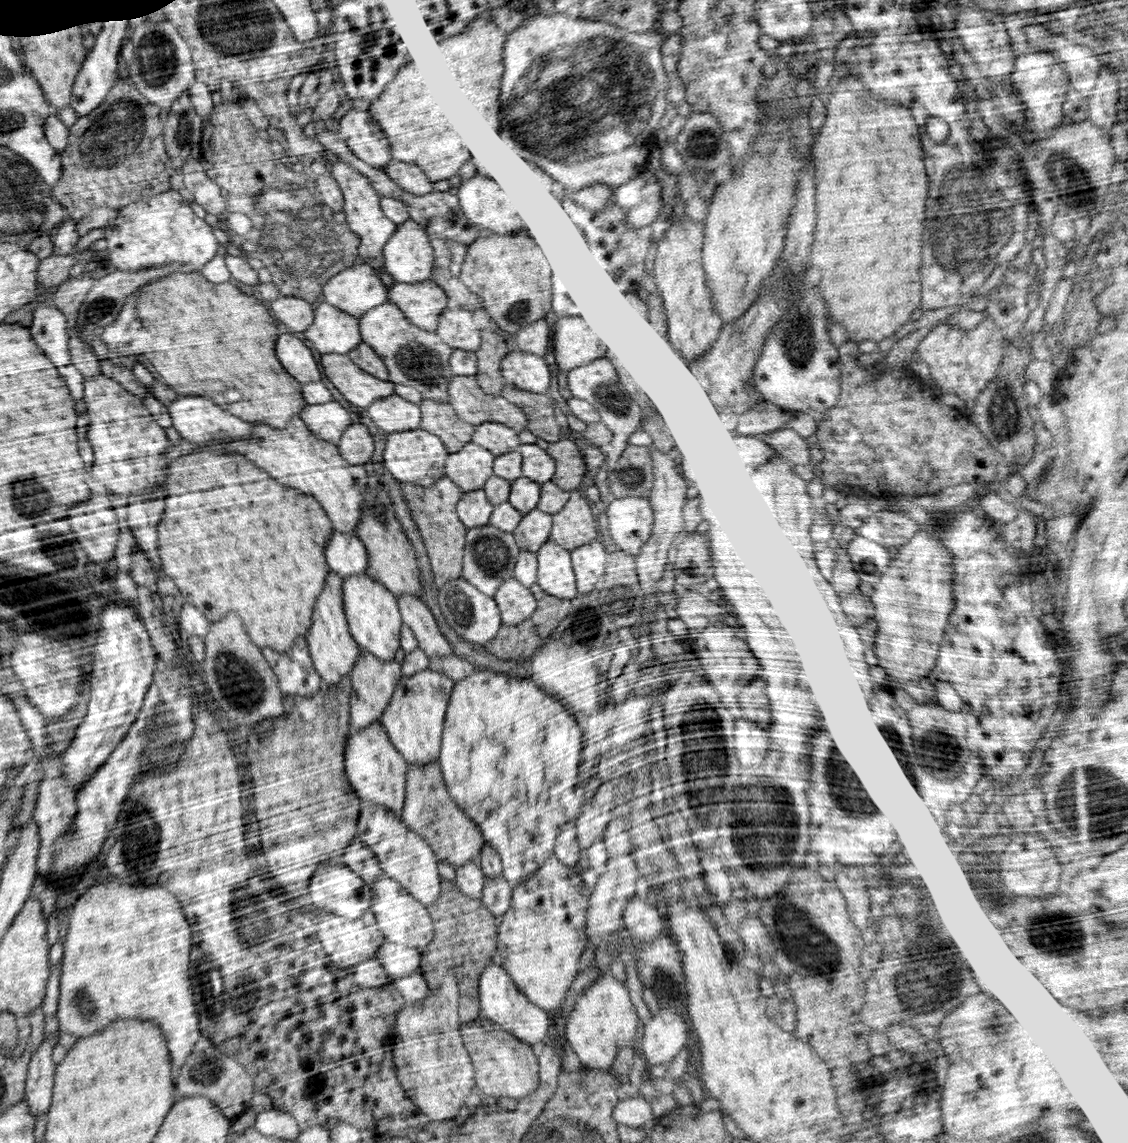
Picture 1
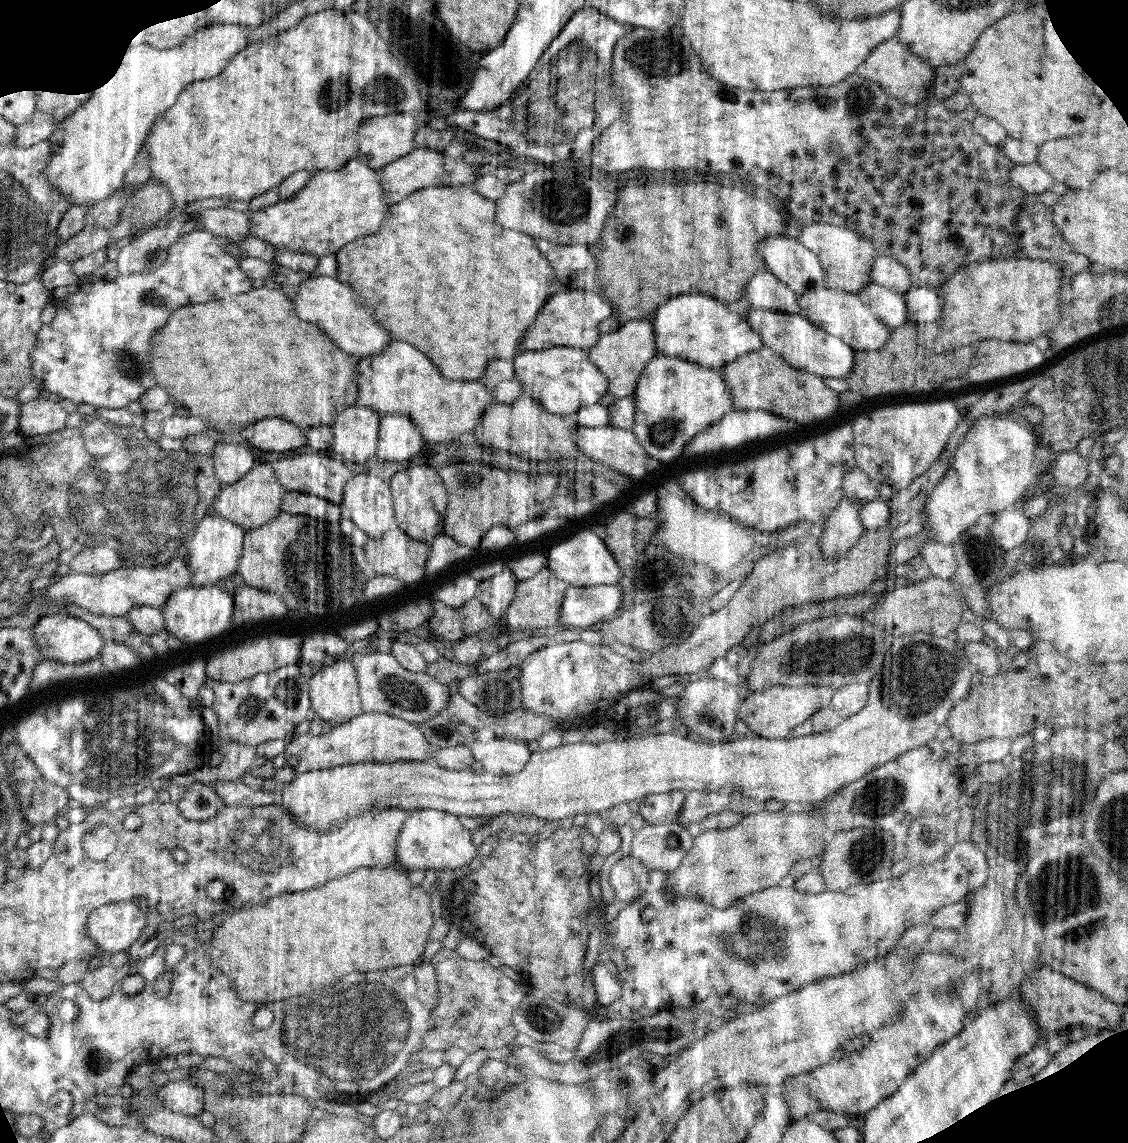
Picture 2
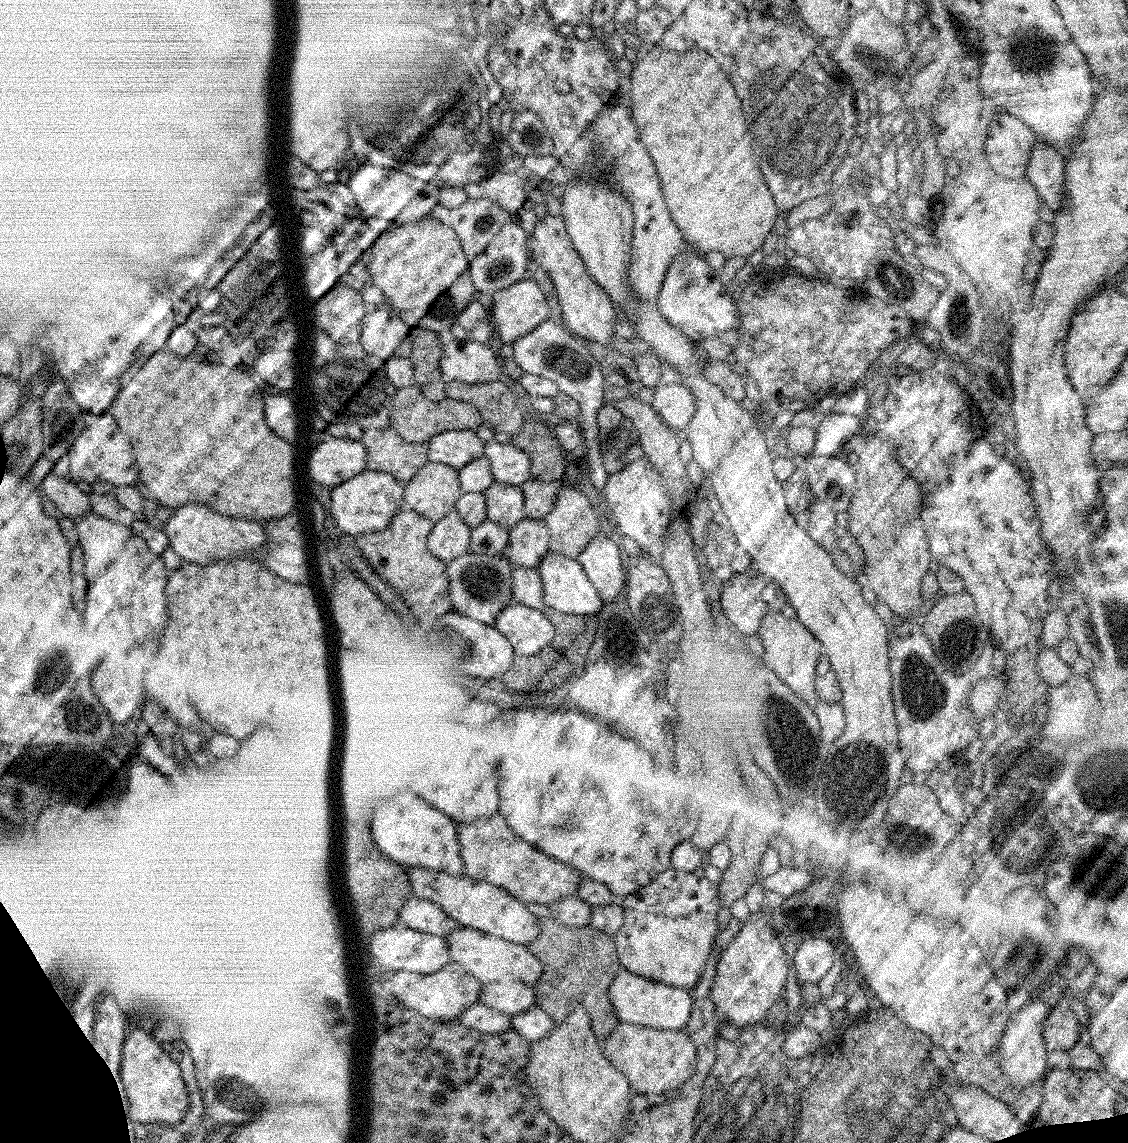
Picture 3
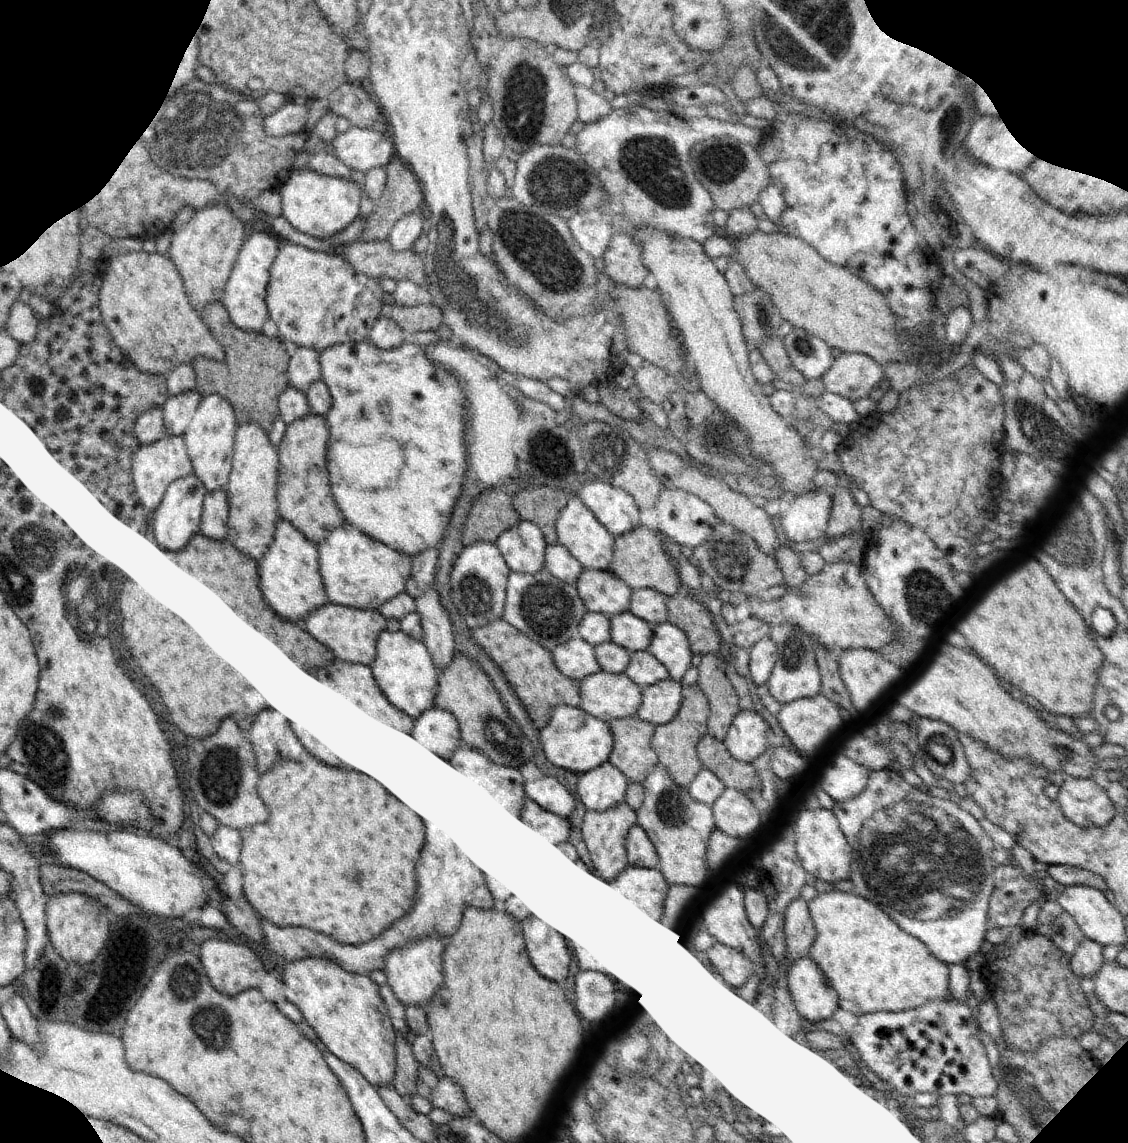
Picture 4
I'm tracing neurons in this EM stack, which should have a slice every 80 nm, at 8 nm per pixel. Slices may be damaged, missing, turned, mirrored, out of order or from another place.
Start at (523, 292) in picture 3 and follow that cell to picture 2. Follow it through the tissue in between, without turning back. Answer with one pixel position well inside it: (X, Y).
(334, 693)

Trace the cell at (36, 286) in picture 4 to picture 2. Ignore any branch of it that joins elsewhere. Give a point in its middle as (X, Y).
(1119, 224)

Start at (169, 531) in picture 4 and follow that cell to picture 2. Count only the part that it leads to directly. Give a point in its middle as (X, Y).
(790, 261)

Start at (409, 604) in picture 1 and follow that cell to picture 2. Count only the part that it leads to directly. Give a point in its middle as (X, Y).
(621, 451)

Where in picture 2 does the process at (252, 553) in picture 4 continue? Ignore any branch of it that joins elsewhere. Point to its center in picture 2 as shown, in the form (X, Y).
(793, 337)

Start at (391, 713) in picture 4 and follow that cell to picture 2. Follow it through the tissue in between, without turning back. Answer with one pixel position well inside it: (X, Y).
(570, 318)

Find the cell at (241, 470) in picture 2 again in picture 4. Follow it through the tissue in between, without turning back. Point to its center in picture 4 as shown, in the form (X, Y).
(594, 993)

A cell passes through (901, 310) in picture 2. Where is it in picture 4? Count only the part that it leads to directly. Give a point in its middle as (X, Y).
(178, 410)

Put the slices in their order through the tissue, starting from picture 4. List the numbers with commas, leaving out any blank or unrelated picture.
4, 1, 3, 2

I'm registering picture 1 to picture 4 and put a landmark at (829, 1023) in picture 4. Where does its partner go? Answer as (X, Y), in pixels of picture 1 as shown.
(345, 107)

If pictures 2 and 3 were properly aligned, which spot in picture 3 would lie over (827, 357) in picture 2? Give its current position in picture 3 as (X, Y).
(520, 923)

